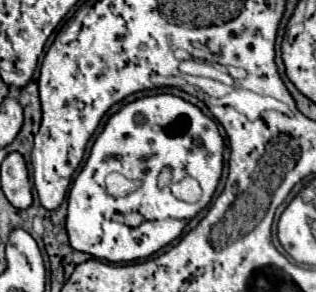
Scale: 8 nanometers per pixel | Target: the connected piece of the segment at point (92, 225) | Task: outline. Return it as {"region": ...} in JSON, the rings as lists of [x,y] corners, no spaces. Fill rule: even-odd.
{"region":[[[166,93],[142,97],[128,103],[108,119],[106,127],[94,141],[88,161],[74,179],[68,195],[66,217],[70,245],[78,251],[90,253],[98,259],[106,259],[110,263],[128,263],[134,259],[150,257],[164,245],[178,239],[186,223],[210,203],[224,167],[222,155],[224,140],[216,123],[208,119],[196,105]],[[192,135],[200,135],[204,147],[196,147],[192,143]],[[144,157],[148,157],[148,161]],[[164,165],[172,165],[172,181],[180,181],[184,175],[190,175],[200,183],[204,193],[198,203],[184,203],[176,199],[168,187],[160,189],[156,185],[158,173]],[[112,171],[140,181],[140,187],[126,197],[108,195],[104,179]],[[130,211],[138,211],[144,217],[142,225],[128,227],[112,221],[114,213]]]}

